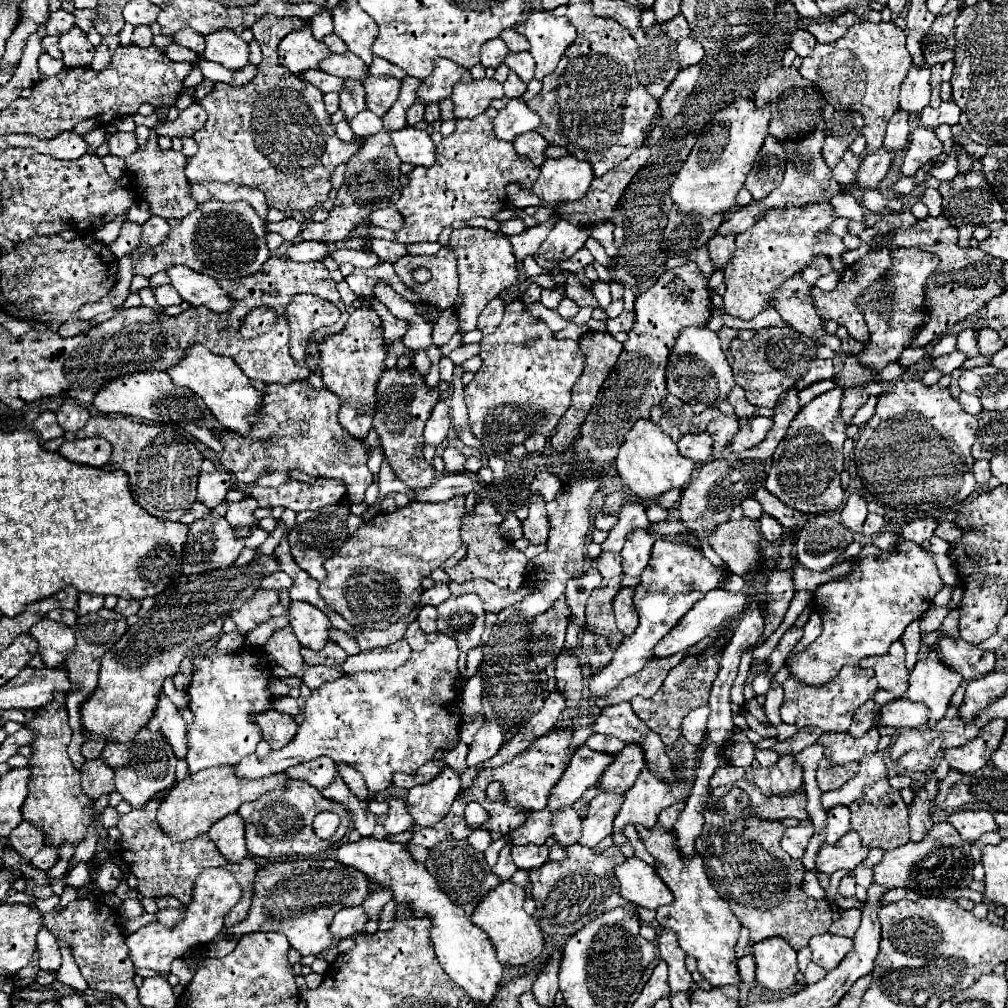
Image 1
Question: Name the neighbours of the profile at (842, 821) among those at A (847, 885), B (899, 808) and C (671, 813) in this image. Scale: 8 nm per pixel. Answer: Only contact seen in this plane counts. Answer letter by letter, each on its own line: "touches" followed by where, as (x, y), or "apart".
A: apart
B: touches (850, 817)
C: apart

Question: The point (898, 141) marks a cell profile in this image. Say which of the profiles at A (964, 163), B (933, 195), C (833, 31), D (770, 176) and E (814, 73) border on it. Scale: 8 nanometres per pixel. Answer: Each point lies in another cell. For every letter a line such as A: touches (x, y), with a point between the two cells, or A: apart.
A: apart
B: apart
C: apart
D: apart
E: touches (886, 127)

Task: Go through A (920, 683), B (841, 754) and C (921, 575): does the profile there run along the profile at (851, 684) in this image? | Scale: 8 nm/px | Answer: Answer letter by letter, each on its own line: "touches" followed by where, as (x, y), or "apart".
A: apart
B: touches (836, 731)
C: touches (829, 678)

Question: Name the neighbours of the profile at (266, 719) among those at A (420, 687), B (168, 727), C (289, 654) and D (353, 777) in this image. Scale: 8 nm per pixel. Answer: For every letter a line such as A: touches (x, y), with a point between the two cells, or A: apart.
A: touches (287, 742)
B: apart
C: apart
D: apart

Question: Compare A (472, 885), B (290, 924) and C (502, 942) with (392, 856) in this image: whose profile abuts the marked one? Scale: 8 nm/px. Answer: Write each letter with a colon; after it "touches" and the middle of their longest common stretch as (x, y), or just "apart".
A: touches (444, 891)
B: touches (354, 868)
C: touches (489, 941)

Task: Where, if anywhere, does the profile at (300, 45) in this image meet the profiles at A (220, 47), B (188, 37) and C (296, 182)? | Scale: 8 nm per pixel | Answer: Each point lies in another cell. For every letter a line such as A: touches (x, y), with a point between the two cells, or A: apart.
A: apart
B: apart
C: touches (279, 44)

